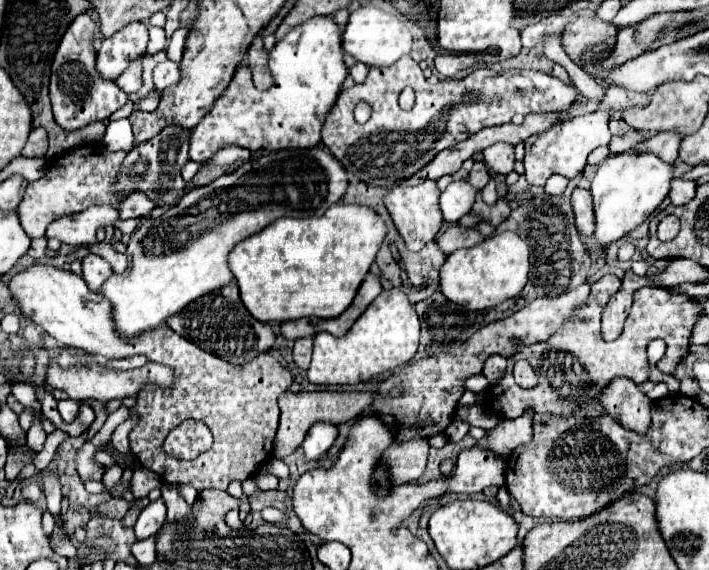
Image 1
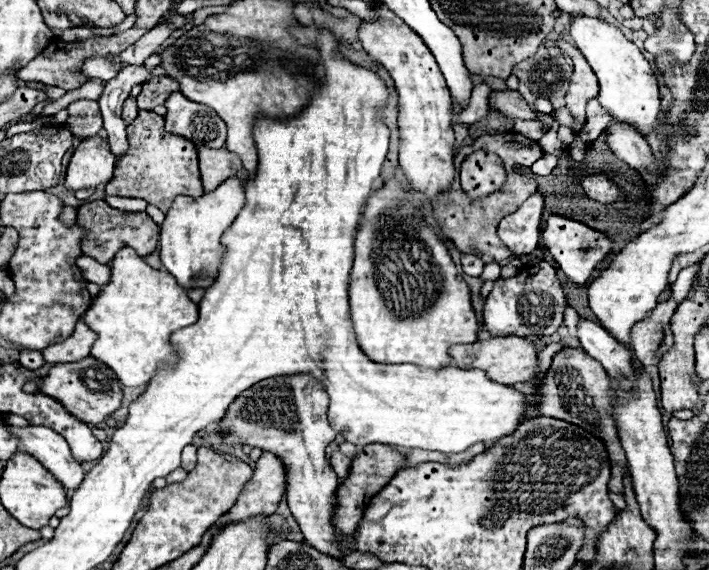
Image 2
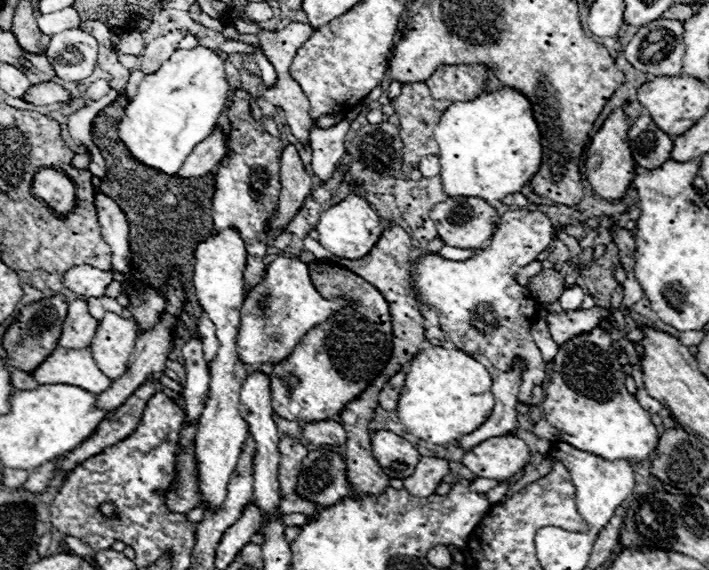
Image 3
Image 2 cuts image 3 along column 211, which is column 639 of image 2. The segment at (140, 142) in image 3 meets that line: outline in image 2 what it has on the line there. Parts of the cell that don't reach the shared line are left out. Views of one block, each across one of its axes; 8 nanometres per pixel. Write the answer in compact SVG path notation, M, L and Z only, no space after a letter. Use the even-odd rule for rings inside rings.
M576 16L570 24L570 34L576 42L576 48L584 54L594 74L598 76L598 102L614 118L614 122L628 124L642 136L648 136L652 130L656 130L660 126L662 114L658 76L654 74L650 62L642 56L640 48L630 42L616 26L598 18Z

